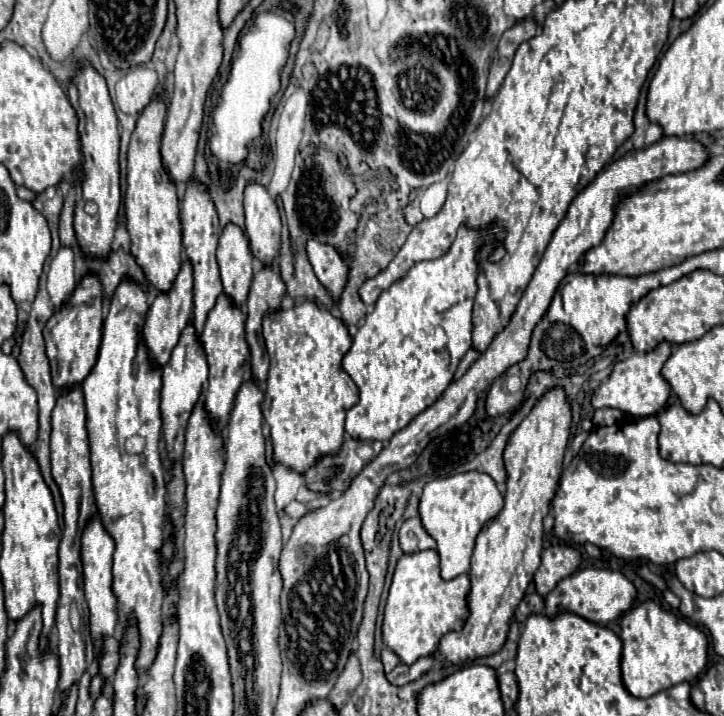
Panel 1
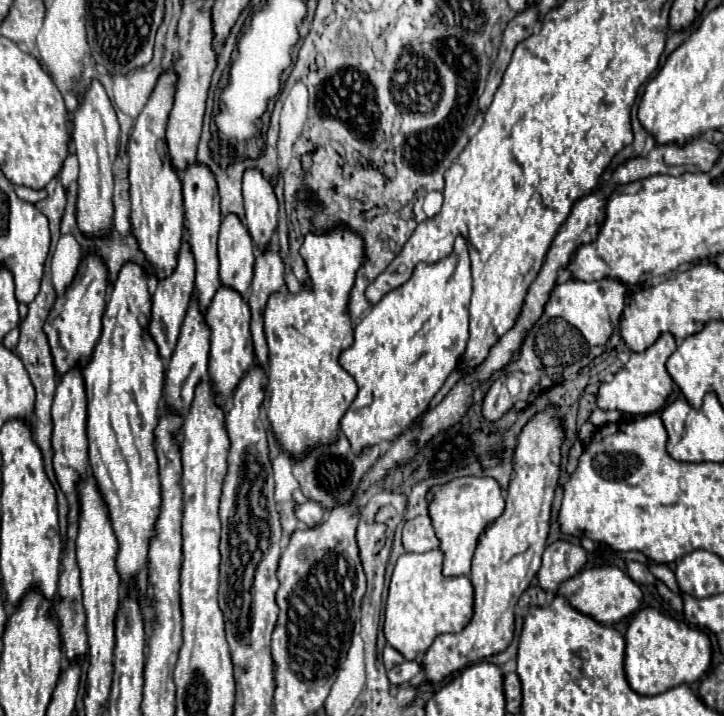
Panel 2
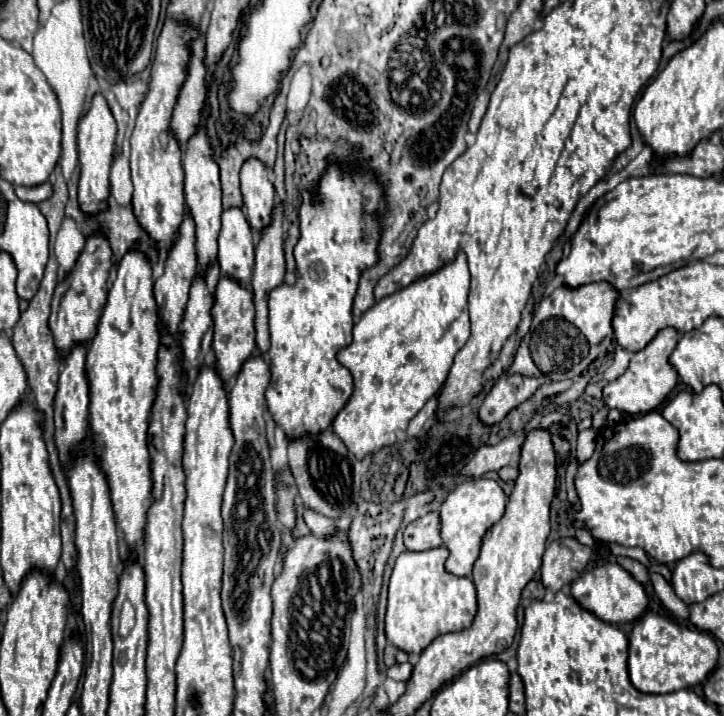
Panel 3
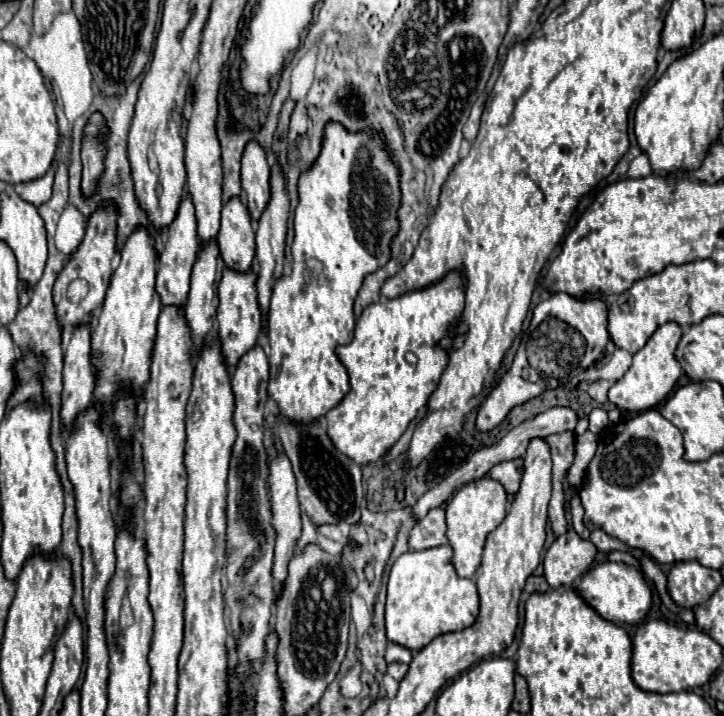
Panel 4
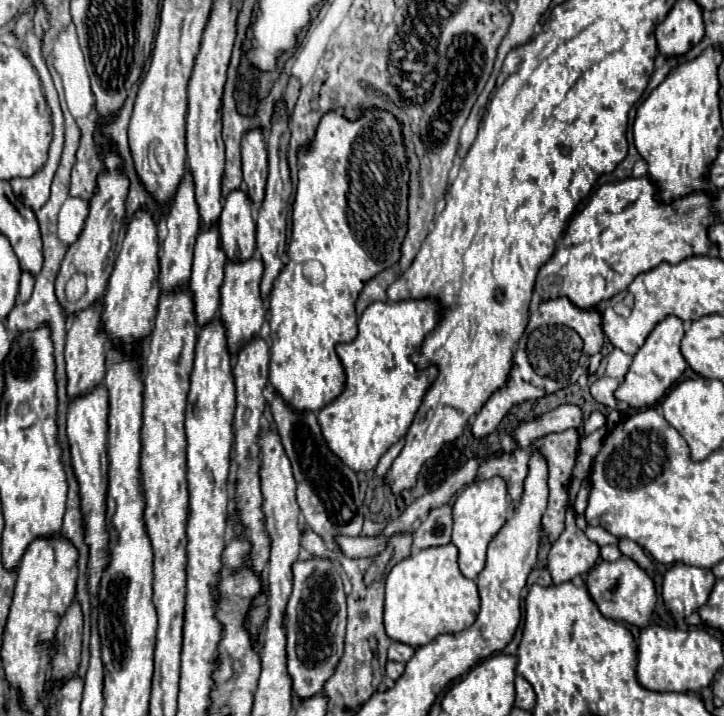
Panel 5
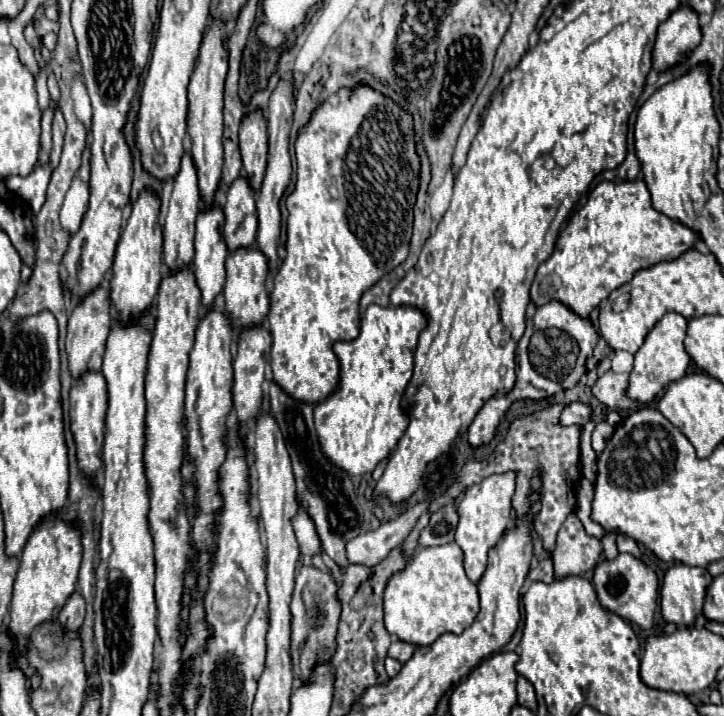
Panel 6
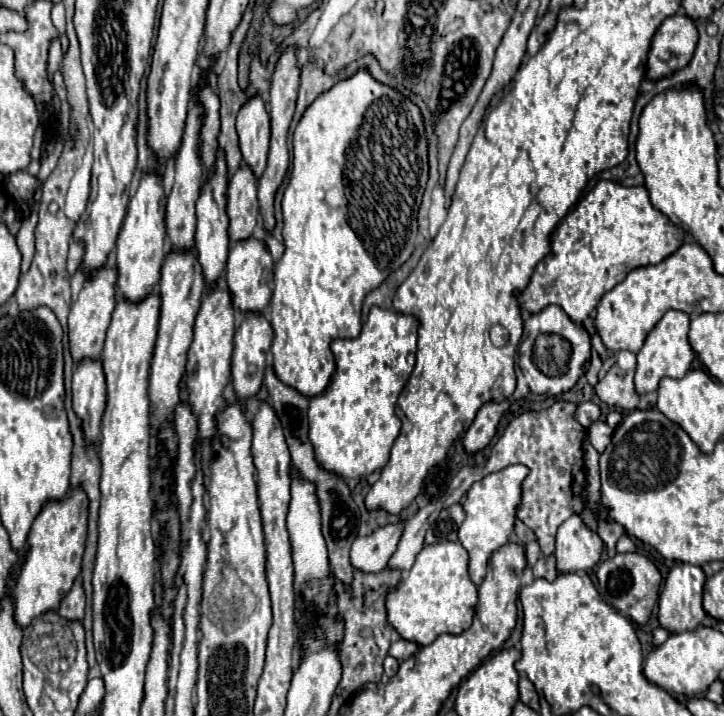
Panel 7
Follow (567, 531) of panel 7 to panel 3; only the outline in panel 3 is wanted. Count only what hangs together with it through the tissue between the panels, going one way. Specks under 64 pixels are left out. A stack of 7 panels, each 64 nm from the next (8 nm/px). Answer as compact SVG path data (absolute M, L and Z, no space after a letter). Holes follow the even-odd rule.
M576 538L554 540L542 558L542 584L544 588L558 592L568 582L574 582L586 568L592 556L592 548L582 546Z

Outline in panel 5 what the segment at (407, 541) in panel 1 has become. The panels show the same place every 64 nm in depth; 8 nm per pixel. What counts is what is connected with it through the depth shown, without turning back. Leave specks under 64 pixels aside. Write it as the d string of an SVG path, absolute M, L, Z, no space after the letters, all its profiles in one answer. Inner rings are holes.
M444 504L436 510L432 510L426 518L426 522L412 534L412 546L414 548L432 548L432 546L444 546L450 542L452 532L452 514L450 504Z

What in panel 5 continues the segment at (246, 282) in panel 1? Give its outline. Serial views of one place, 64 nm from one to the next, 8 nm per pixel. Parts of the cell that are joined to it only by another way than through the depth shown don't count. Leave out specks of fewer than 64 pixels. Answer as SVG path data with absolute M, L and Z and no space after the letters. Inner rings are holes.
M242 190L232 192L220 216L220 240L230 262L246 262L256 250L256 222L252 204Z

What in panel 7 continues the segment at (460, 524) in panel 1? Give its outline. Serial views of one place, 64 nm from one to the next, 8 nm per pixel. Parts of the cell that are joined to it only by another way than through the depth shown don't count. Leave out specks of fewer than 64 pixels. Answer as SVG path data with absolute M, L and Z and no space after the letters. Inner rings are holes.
M514 464L504 468L502 472L488 474L480 482L474 482L472 488L466 494L466 500L462 504L466 512L466 520L462 522L458 530L458 540L466 548L470 560L468 560L468 572L470 580L480 586L484 576L486 576L486 564L490 554L504 546L508 542L508 536L514 530L514 518L516 518L516 508L520 504L520 484L526 478L528 468L522 464Z

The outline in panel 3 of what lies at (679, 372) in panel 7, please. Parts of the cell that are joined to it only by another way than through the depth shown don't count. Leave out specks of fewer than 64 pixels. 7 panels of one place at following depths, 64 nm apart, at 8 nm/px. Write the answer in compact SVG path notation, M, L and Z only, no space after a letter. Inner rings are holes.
M664 328L644 350L636 352L632 356L626 372L622 376L618 376L614 382L604 386L604 392L602 392L604 410L616 408L616 410L622 410L628 414L646 414L646 412L658 410L678 382L674 368L668 364L668 356L676 348L678 338L680 338L680 334L674 328Z

